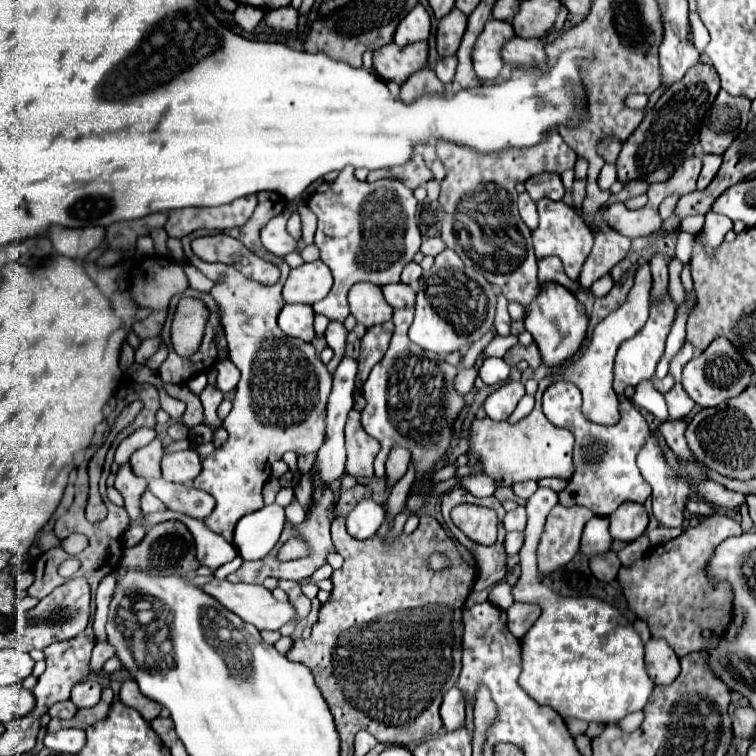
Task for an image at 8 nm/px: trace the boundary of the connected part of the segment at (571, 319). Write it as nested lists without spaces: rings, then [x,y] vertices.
[[[543,283],[539,295],[525,307],[523,325],[533,335],[543,363],[559,365],[581,347],[587,331],[587,313],[567,287],[559,283]]]

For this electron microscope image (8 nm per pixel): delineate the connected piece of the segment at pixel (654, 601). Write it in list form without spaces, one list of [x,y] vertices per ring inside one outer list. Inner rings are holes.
[[[717,513],[703,523],[687,527],[679,537],[665,543],[665,547],[653,547],[647,557],[633,561],[629,567],[621,567],[617,581],[629,603],[629,609],[643,621],[647,621],[653,637],[663,637],[671,649],[683,657],[691,651],[711,651],[717,641],[729,631],[733,621],[733,591],[727,581],[713,581],[709,577],[709,559],[713,549],[731,535],[741,535],[741,525]],[[703,631],[711,631],[707,639]]]

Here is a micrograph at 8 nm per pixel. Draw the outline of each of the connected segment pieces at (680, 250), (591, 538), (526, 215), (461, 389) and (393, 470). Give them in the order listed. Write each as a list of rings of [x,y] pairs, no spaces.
[[[681,231],[679,233],[679,239],[677,239],[677,249],[675,249],[675,255],[683,261],[683,263],[689,263],[691,261],[691,251],[693,251],[693,243],[695,243],[695,237]]]
[[[594,516],[586,523],[581,537],[580,551],[583,551],[587,557],[593,557],[609,549],[611,545],[609,523],[609,518],[603,516]]]
[[[527,193],[519,195],[519,215],[531,231],[537,227],[537,207],[535,207],[535,201]]]
[[[473,367],[471,369],[459,369],[457,377],[455,377],[455,391],[461,395],[467,395],[473,389],[475,377],[477,377],[477,371]]]
[[[395,445],[387,459],[387,483],[395,485],[405,475],[409,461],[411,461],[411,451],[401,445]]]

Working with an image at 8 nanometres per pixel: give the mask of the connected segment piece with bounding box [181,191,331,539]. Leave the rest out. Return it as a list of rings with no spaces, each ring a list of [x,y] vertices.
[[[261,191],[257,193],[257,199],[259,203],[249,221],[243,227],[231,229],[227,233],[239,239],[249,251],[281,269],[281,279],[277,285],[267,287],[249,281],[243,273],[233,273],[229,265],[197,261],[189,247],[193,233],[181,239],[189,263],[193,263],[205,277],[215,283],[211,297],[215,299],[221,313],[221,325],[229,343],[229,359],[241,371],[233,409],[223,421],[229,437],[219,451],[213,451],[203,459],[203,471],[193,481],[197,489],[203,489],[215,497],[215,509],[205,519],[205,525],[211,531],[221,533],[225,539],[233,539],[235,523],[243,515],[264,506],[262,490],[267,475],[271,475],[271,463],[281,459],[285,451],[307,455],[323,445],[327,399],[331,393],[331,375],[327,373],[327,367],[317,357],[311,343],[273,343],[285,339],[285,333],[277,327],[277,315],[285,305],[281,289],[291,267],[283,257],[277,257],[261,247],[259,231],[271,217],[277,217],[285,211],[285,199],[273,191]]]

